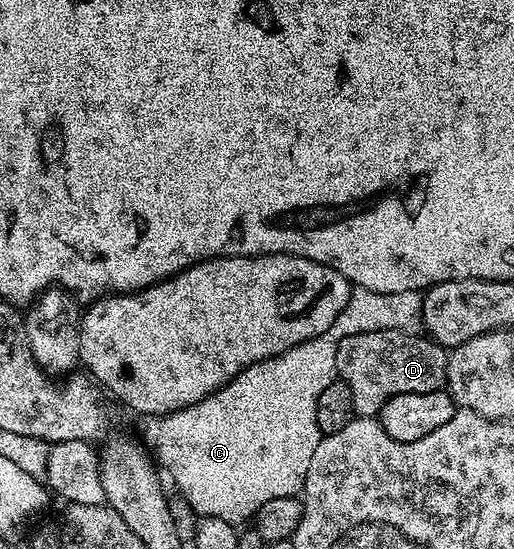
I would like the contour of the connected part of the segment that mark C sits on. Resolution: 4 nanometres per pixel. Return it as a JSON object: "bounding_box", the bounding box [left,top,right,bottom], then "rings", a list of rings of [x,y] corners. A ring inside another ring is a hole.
{"bounding_box":[152,287,422,525],"rings":[[[362,287],[350,290],[343,313],[335,317],[335,325],[331,325],[327,333],[319,333],[319,337],[303,341],[275,357],[243,369],[231,382],[195,405],[160,416],[153,431],[152,450],[156,462],[162,468],[165,466],[170,477],[177,482],[190,509],[207,519],[222,519],[241,525],[244,519],[252,520],[257,510],[267,505],[267,501],[275,501],[275,497],[300,496],[305,486],[307,465],[311,465],[315,445],[319,445],[322,437],[315,421],[315,405],[319,401],[319,393],[323,393],[323,389],[335,381],[339,341],[359,333],[416,328],[421,318],[422,296],[420,291],[375,293]]]}

